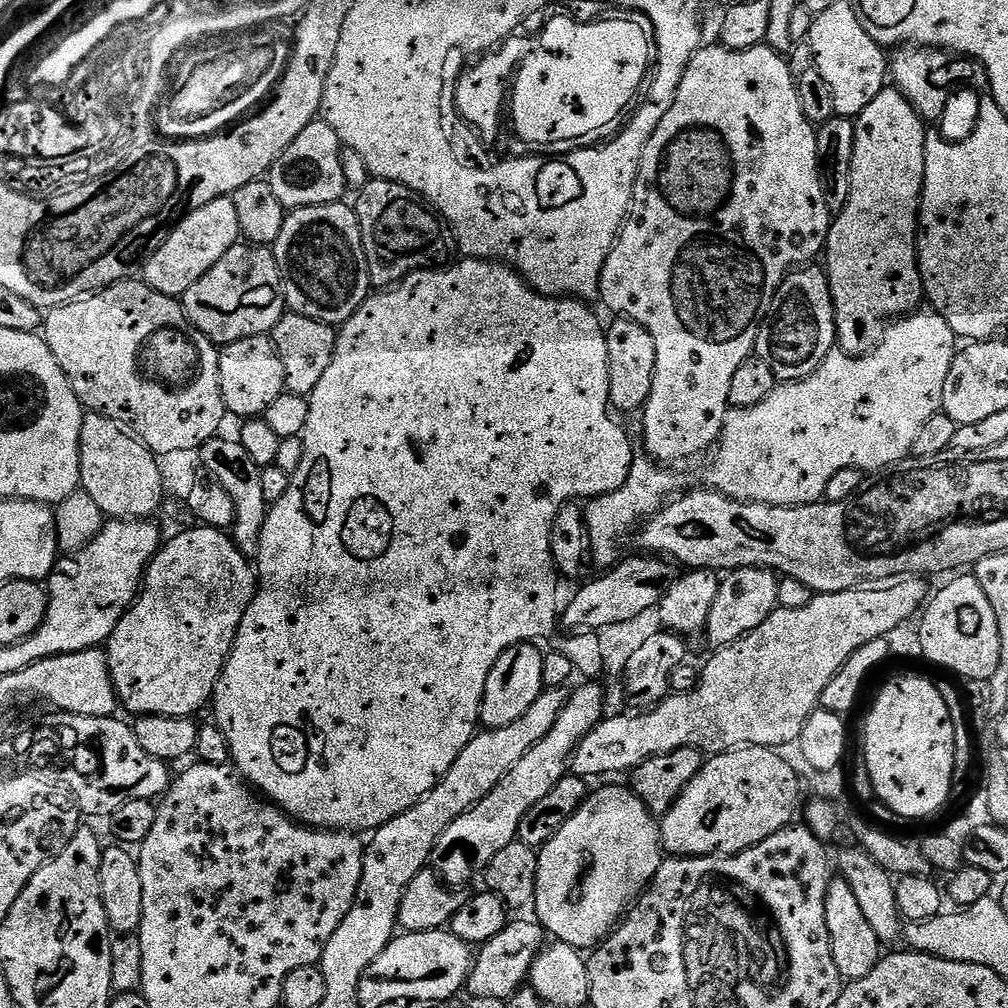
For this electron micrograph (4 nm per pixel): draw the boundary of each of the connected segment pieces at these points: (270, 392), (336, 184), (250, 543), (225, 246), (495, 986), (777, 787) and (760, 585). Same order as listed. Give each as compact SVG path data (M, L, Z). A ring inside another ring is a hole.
M271 335L242 338L233 344L225 344L219 349L220 385L224 407L241 418L263 417L265 410L286 390L284 379L286 370L282 358L276 353L276 343Z
M323 119L313 120L302 134L298 134L298 138L294 138L294 142L290 142L290 146L286 146L266 177L274 194L278 194L278 202L282 202L288 210L341 203L346 196L341 151L340 139L332 127Z
M236 438L207 440L203 448L199 449L199 456L201 462L204 463L203 471L213 480L217 480L227 490L234 502L236 522L230 529L232 539L236 541L236 545L240 547L240 551L245 556L255 557L256 553L260 551L262 526L266 522L270 507L262 498L261 467L255 464L254 459L250 458L250 454Z
M227 196L218 198L198 210L189 212L153 251L142 273L143 283L167 296L183 297L241 239L238 210Z
M513 919L502 930L502 934L490 938L490 942L479 945L466 985L469 997L494 998L506 1002L529 979L533 962L546 947L544 929L539 923L529 920Z
M736 748L733 752L717 752L709 755L701 766L700 772L694 774L694 778L682 790L679 798L670 806L670 810L659 821L660 843L663 851L669 857L679 858L681 856L710 856L716 853L723 853L726 856L733 856L736 852L744 852L748 848L752 848L758 842L762 842L766 838L770 838L776 832L781 832L783 828L789 827L793 823L792 815L801 807L800 804L800 780L796 777L796 772L792 769L792 764L788 760L780 757L779 751L771 748Z
M734 568L721 579L718 598L714 598L714 606L710 606L708 621L703 635L719 650L749 636L770 614L775 612L780 602L780 580L771 568Z

